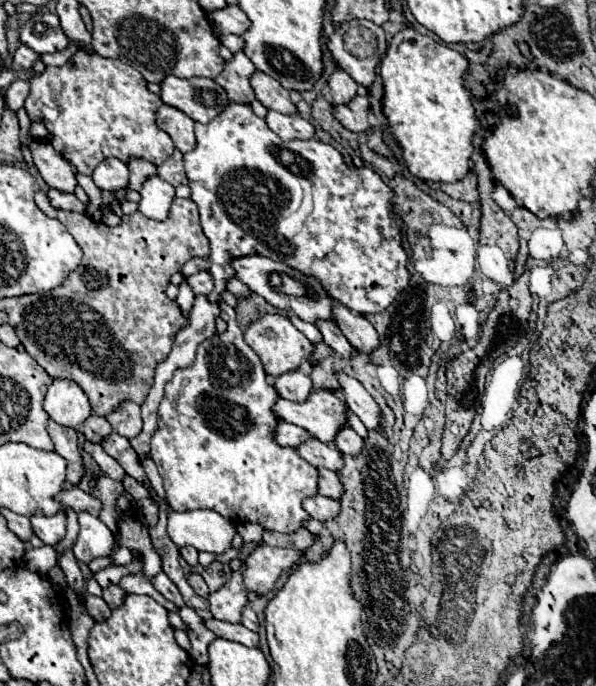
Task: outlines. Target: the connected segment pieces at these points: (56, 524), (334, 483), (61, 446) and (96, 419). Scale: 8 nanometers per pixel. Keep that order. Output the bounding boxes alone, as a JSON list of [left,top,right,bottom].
[[32,512,66,546],[318,468,344,498],[48,420,84,484],[84,414,112,444]]

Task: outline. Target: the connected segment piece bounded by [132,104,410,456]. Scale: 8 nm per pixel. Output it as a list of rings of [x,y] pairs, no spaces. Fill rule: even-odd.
[[[230,104],[228,110],[220,112],[212,122],[208,124],[196,124],[196,148],[188,154],[184,154],[184,168],[190,180],[192,188],[192,200],[200,208],[200,220],[206,238],[210,240],[212,252],[210,252],[210,274],[214,278],[214,290],[210,294],[198,296],[192,314],[188,318],[188,324],[176,334],[172,354],[166,358],[166,362],[160,362],[156,368],[154,386],[150,388],[144,404],[142,404],[142,418],[144,428],[142,432],[132,440],[132,448],[138,452],[138,456],[144,456],[150,452],[150,438],[156,430],[156,410],[160,404],[160,398],[164,398],[164,386],[168,380],[172,380],[174,370],[180,366],[190,366],[192,358],[196,354],[196,348],[206,338],[212,338],[216,334],[216,318],[220,316],[220,302],[222,292],[226,292],[226,284],[232,276],[236,276],[232,268],[234,258],[242,258],[248,254],[260,254],[268,256],[270,260],[284,262],[294,270],[300,270],[302,274],[314,276],[322,282],[322,286],[342,302],[346,308],[360,312],[360,314],[376,314],[386,310],[396,296],[408,286],[410,272],[406,268],[406,252],[402,248],[402,218],[394,212],[392,198],[394,192],[386,182],[376,174],[372,168],[356,168],[348,166],[342,158],[342,154],[332,148],[330,144],[324,144],[320,140],[290,140],[284,142],[280,136],[276,136],[268,124],[258,118],[250,104]],[[290,152],[292,156],[284,162],[282,154]],[[306,198],[312,198],[312,210],[310,214],[304,214],[298,220],[298,214],[306,202]],[[286,220],[296,220],[298,224],[292,224],[292,234],[286,234],[282,230],[282,224]]]

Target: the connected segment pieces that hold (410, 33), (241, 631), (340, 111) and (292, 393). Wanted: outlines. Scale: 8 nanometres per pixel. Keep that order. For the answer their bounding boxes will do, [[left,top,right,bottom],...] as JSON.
[[380,28,480,182],[204,618,258,646],[334,96,372,132],[274,370,312,402]]

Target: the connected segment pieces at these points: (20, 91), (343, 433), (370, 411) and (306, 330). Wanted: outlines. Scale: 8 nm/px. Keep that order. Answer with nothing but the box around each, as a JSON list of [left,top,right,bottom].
[[6,80,30,110],[336,426,364,456],[338,374,382,432],[290,316,322,344]]

